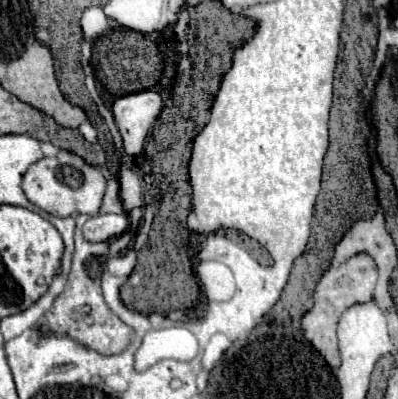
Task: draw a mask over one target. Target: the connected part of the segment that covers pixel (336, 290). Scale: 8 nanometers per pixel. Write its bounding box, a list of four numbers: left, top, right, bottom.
[301,255,377,371]

